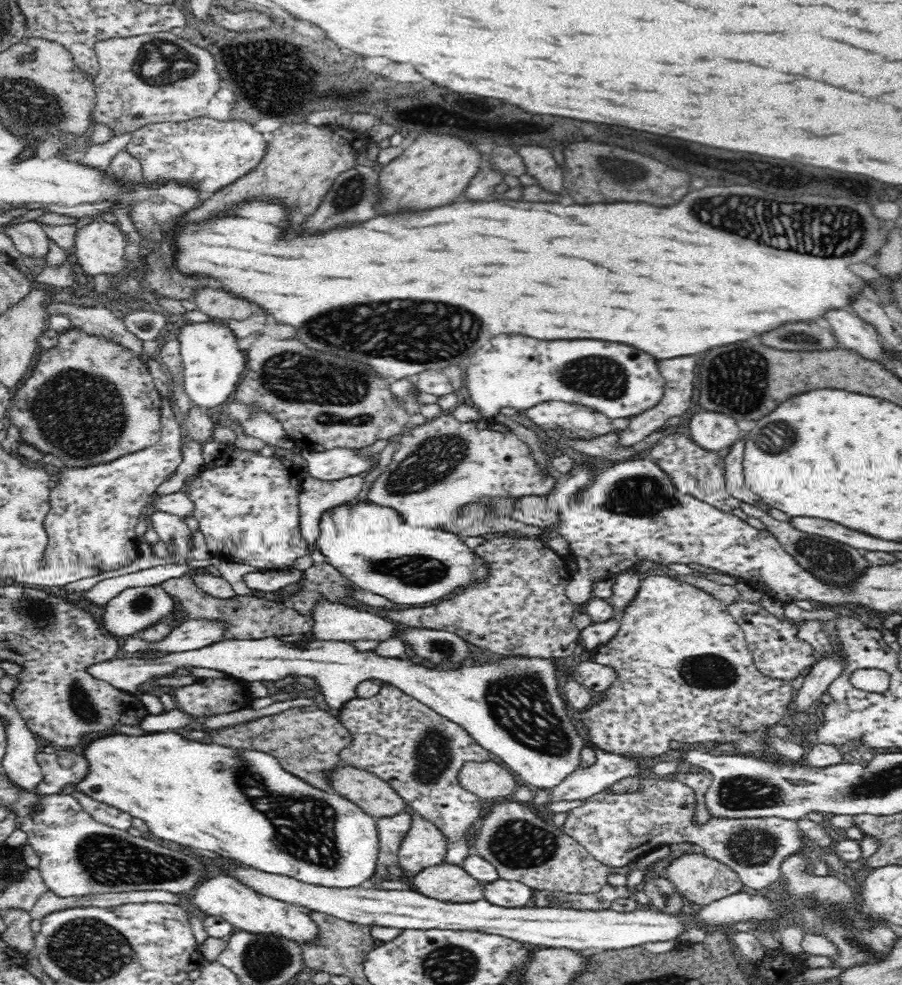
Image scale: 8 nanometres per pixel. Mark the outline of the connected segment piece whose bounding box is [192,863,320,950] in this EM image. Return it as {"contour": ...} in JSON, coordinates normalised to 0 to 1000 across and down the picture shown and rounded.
{"contour":[[[233,876],[231,879],[235,881],[234,893],[222,898],[213,907],[213,915],[224,926],[228,926],[232,930],[246,931],[258,938],[263,944],[269,944],[275,948],[298,948],[320,954],[335,964],[341,960],[350,960],[355,956],[355,941],[348,936],[343,926],[331,920],[284,908],[268,901],[266,896],[262,896],[259,892],[245,887],[244,880]]]}

